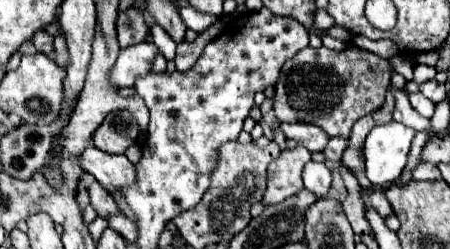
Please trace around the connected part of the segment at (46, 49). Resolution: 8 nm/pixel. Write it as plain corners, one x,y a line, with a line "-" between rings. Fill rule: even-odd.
40,30
38,36
34,36
34,46
38,52
46,54
46,56
52,56
52,50
54,50
54,36
48,34
46,30

